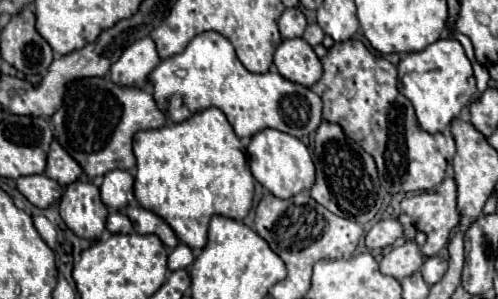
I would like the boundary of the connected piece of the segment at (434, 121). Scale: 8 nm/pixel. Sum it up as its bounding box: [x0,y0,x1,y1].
[398,38,476,132]

